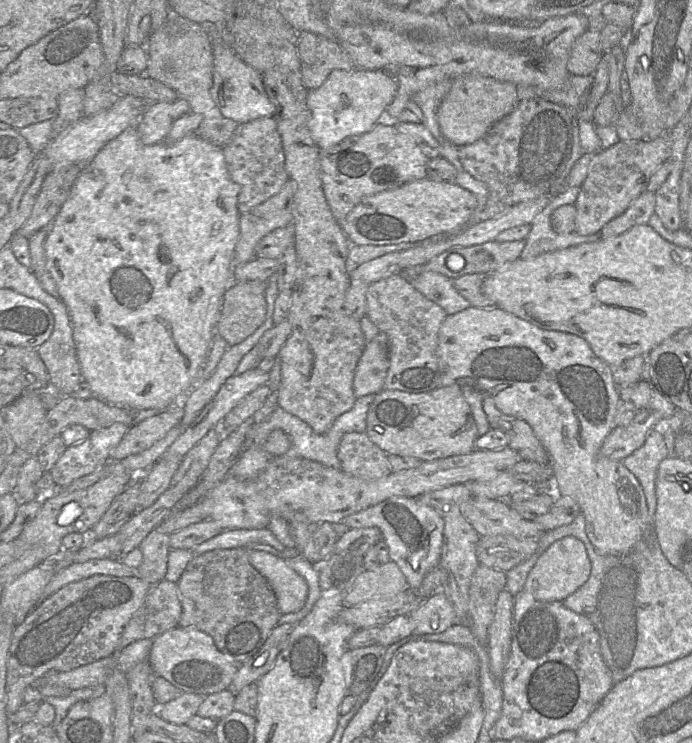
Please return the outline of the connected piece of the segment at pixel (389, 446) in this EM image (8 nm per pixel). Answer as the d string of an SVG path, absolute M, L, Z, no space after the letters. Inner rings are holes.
M458 385L425 393L382 389L369 407L366 424L369 439L386 454L414 457L422 462L471 453L478 438L470 406Z

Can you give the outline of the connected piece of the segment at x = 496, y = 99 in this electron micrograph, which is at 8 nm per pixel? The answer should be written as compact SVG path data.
M464 74L452 80L452 87L437 109L442 135L461 147L482 138L490 128L518 105L517 85L479 74Z

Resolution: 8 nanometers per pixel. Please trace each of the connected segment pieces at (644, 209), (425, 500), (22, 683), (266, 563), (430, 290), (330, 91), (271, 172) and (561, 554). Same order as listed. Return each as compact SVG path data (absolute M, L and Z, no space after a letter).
M643 191L623 213L604 225L600 230L599 239L608 239L624 233L632 226L647 224L655 213L655 203L655 192Z
M463 484L445 487L419 496L417 499L423 504L433 508L443 519L444 539L440 566L445 572L445 584L442 591L454 607L458 623L467 624L467 612L469 606L469 588L472 576L480 565L476 556L476 547L480 539L474 527L463 517L460 511L462 502L473 497L468 486Z
M94 575L43 599L12 635L6 680L8 716L24 705L25 689L49 672L67 672L116 653L125 626L152 586L138 576Z
M247 550L251 565L273 589L281 614L300 610L306 602L308 585L305 579L289 567L285 560L262 550Z
M420 272L410 280L417 291L443 308L447 315L453 315L471 306L455 289L453 280L440 273Z
M353 68L334 70L324 84L308 91L309 129L319 149L328 149L345 138L371 130L385 117L388 105L396 96L398 84L384 71Z
M273 117L238 124L231 140L223 147L231 179L240 186L238 211L244 214L277 194L290 179L285 170L285 156L277 123Z
M568 536L550 545L531 569L524 590L541 602L564 601L588 580L591 562L583 542Z

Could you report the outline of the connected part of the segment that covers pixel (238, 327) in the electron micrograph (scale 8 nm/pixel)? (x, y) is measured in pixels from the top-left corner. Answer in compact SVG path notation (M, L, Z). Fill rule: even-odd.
M232 281L222 299L216 332L229 347L243 342L264 322L267 282Z

